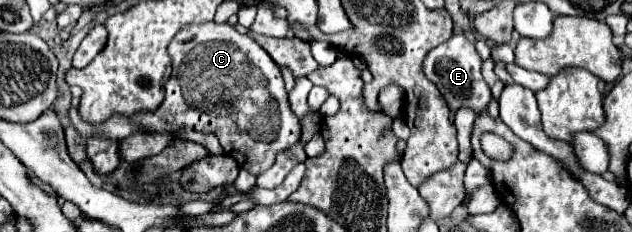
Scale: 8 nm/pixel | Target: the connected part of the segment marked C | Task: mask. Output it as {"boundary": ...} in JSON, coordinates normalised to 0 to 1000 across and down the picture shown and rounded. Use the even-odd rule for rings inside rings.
{"boundary":[[[321,99],[283,134],[283,151],[267,185],[267,237],[274,315],[261,358],[261,435],[252,478],[229,504],[217,496],[214,513],[191,513],[185,496],[160,539],[141,539],[131,530],[119,461],[112,461],[112,539],[134,599],[195,599],[217,573],[220,547],[242,573],[277,565],[286,539],[321,573],[340,573],[353,651],[369,677],[381,728],[403,763],[419,746],[445,651],[464,634],[476,599],[476,539],[460,478],[445,297],[397,159],[378,151],[362,99]],[[381,409],[388,409],[391,435],[397,427],[397,453],[384,461],[388,478],[381,487],[381,522],[366,522],[369,478],[375,487],[372,435],[366,461],[366,418],[381,427]]]}

